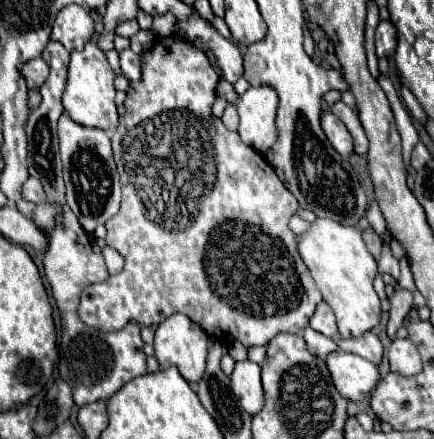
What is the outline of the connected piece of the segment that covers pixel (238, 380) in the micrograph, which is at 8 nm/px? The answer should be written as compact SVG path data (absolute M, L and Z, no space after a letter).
M237 361L231 373L231 389L249 415L259 413L263 407L261 367L253 361Z

